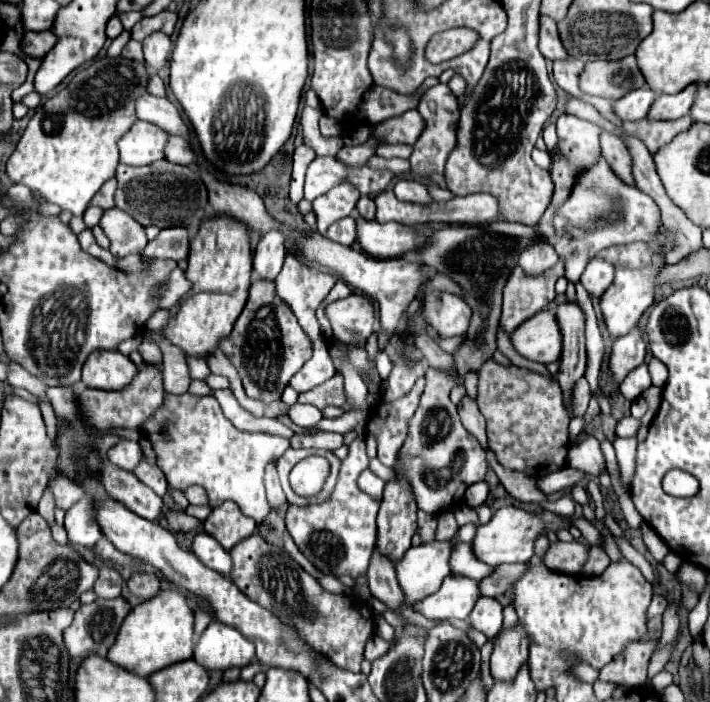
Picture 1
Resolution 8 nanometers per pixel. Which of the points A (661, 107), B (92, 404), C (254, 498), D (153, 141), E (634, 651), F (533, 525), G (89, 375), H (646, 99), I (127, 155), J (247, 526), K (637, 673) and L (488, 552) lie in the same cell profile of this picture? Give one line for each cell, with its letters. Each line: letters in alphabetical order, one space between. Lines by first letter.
A
B
C
D I
E K
F L
G
H
J

